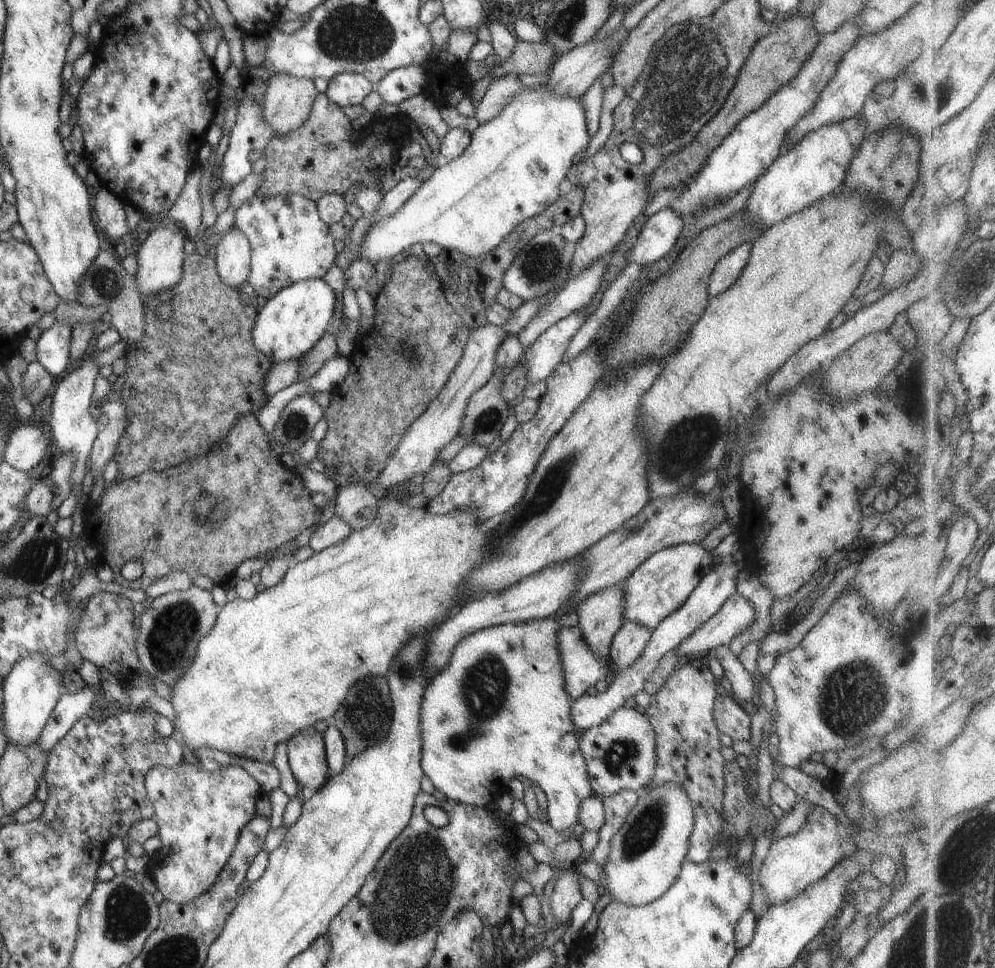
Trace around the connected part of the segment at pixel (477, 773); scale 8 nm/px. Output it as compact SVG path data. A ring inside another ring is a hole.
M549 616L483 628L458 641L458 644L449 655L448 664L436 676L433 676L424 689L419 720L419 729L422 733L423 742L421 748L422 770L435 788L443 792L448 799L455 800L457 803L462 802L467 805L486 807L489 803L496 802L498 795L503 789L506 789L507 782L512 780L512 778L519 778L527 783L536 782L547 796L547 816L549 818L547 821L558 833L566 829L571 830L577 824L581 802L588 798L592 792L591 782L587 773L587 764L585 763L579 740L574 736L575 726L571 715L573 700L567 695L565 689L565 672L563 671L563 662L557 639L560 627L558 616Z

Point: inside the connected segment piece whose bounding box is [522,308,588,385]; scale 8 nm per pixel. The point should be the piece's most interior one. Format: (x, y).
(541, 358)

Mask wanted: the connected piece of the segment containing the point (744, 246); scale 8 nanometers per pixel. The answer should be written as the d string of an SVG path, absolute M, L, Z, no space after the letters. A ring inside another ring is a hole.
M746 241L718 261L708 283L710 297L724 292L738 280L751 255L752 247L753 243Z

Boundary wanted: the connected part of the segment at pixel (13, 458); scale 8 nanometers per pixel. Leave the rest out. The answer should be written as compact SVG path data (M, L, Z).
M24 422L17 424L8 436L4 460L19 471L28 473L44 460L48 452L54 450L42 427Z

